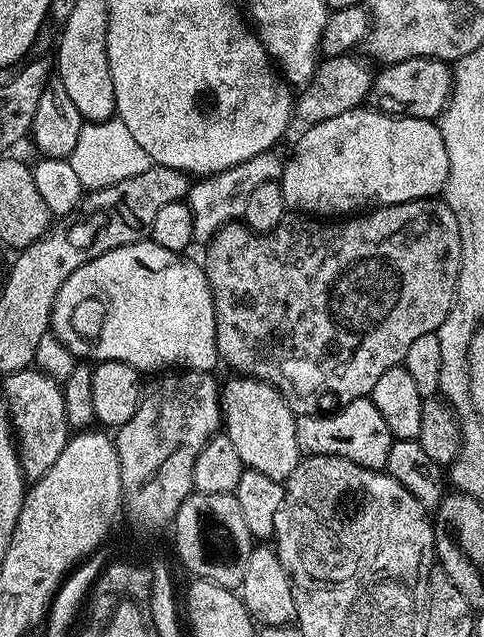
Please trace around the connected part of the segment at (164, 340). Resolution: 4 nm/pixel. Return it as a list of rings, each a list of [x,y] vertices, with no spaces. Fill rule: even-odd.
[[[151,239],[143,240],[93,255],[69,274],[52,299],[51,335],[76,358],[93,356],[96,362],[121,360],[137,370],[172,370],[177,366],[184,370],[215,369],[218,364],[216,315],[203,267],[183,260],[183,255],[171,252]]]

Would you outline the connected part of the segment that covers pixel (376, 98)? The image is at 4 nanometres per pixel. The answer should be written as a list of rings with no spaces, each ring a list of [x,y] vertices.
[[[421,58],[419,60],[402,60],[399,64],[389,64],[381,67],[381,72],[371,81],[373,109],[385,114],[403,114],[406,116],[417,116],[419,120],[432,120],[439,117],[444,109],[448,107],[448,98],[452,94],[452,81],[454,72],[443,60],[430,60]]]

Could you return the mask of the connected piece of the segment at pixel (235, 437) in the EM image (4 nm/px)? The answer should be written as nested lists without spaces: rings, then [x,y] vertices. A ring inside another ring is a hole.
[[[241,375],[240,380],[224,380],[222,384],[222,412],[226,417],[226,434],[230,442],[238,450],[240,460],[245,468],[253,468],[270,478],[281,482],[287,481],[288,475],[294,471],[302,459],[302,453],[296,437],[297,413],[277,388],[264,380],[254,380],[251,376]]]

